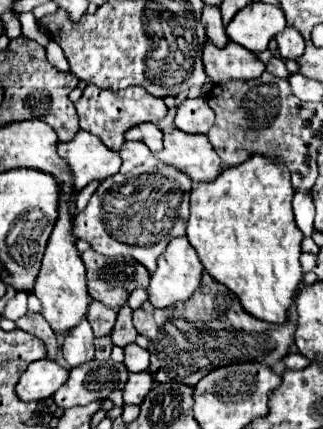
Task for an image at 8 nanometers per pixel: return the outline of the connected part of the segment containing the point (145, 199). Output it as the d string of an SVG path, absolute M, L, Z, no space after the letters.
M126 142L120 156L120 172L104 180L92 194L86 210L76 214L74 234L86 240L98 254L126 254L154 272L158 256L166 250L168 242L176 236L186 236L192 182L176 168L158 162L142 142Z

